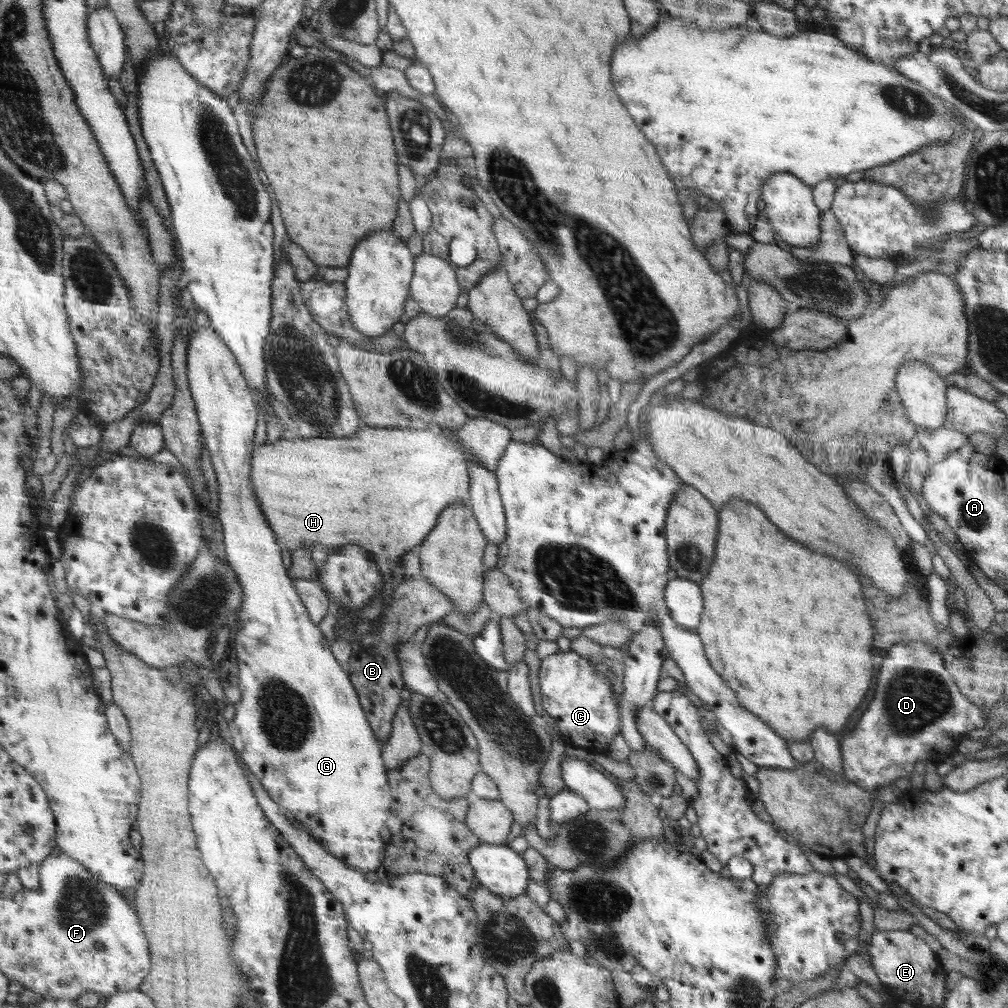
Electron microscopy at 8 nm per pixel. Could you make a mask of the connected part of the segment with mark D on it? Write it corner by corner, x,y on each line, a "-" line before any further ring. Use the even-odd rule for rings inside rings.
900,643
888,649
886,658
882,660
882,668
880,668
880,672
878,672
878,682
876,682
876,694
874,694
874,700
870,702
868,710
862,714
862,718
858,720
858,724
856,724
854,729
851,732
848,732
848,734
844,736
844,740
842,740
842,775
848,782
853,782
860,788
873,794
877,788
892,783
897,778
909,776
914,773
913,768
916,762
926,763
926,760
933,760
940,763
948,757
957,755
958,744
967,737
966,732
976,730
976,728
984,728
987,721
985,714
961,693
961,690
956,684
954,684
950,674
945,670
944,663
945,662
943,661
941,654
938,652
938,649
936,649
934,645
930,645
930,643

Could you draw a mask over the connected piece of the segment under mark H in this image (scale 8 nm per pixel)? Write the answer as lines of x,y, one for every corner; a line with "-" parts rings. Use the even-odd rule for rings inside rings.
470,418
462,428
456,430
449,429
447,434
437,434
430,430
418,430
414,428
382,428
382,427
363,427
356,434
346,437
338,438
281,438
274,443
265,442
252,452
252,471
249,476
252,477
253,489
257,495
258,504
260,504
261,511
268,520
270,528
276,533
278,537
278,544
283,548
288,548
290,551
307,549
312,551
314,545
320,544
329,551
339,549
347,544
360,545
363,549
371,552
374,560
377,562
382,574
382,596
383,604
392,599
392,593
396,588
396,583
393,583
392,571
396,568
398,561
402,556
414,548
418,548
426,538
430,531
434,530
440,514
449,507
455,500
468,503
470,498
468,493
469,488
469,464
476,461
484,465
488,470
495,474
497,464
501,460
502,454
506,450
508,444
512,441
511,429
500,426
492,422
488,418

